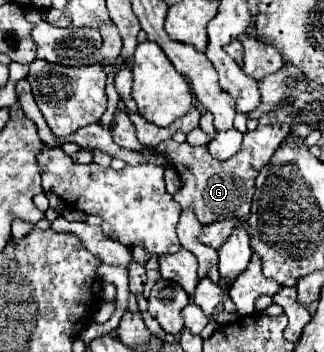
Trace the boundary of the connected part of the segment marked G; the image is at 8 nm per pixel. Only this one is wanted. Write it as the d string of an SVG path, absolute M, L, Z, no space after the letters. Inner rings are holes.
M291 103L285 107L279 107L277 111L265 113L259 119L259 127L251 133L249 131L245 133L241 151L227 161L213 159L205 145L193 147L189 143L175 143L173 139L159 143L155 147L155 151L167 155L173 161L173 167L181 175L181 181L183 181L183 187L173 195L175 201L183 209L193 209L201 223L213 223L213 221L235 217L235 215L247 217L249 209L251 209L255 177L259 175L259 169L269 163L269 159L273 157L273 153L285 139L285 135L291 133L291 125L293 125L293 105Z

